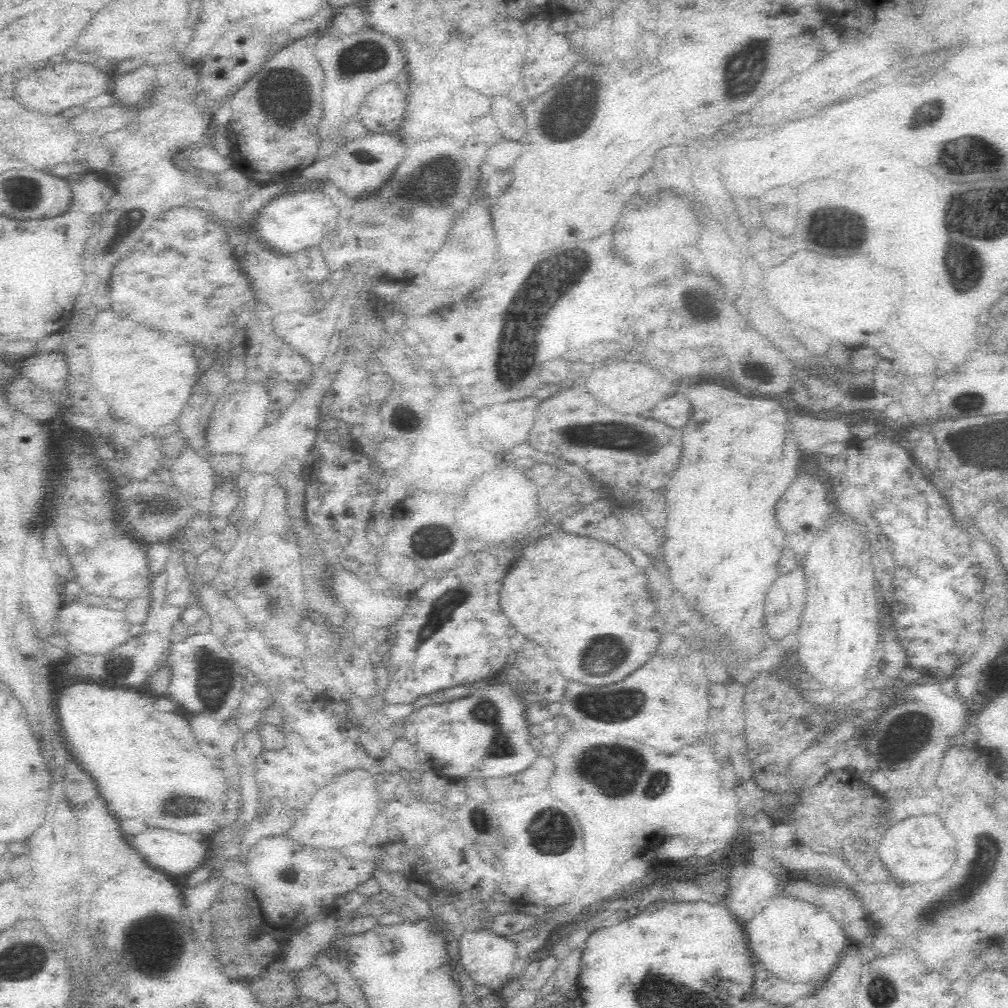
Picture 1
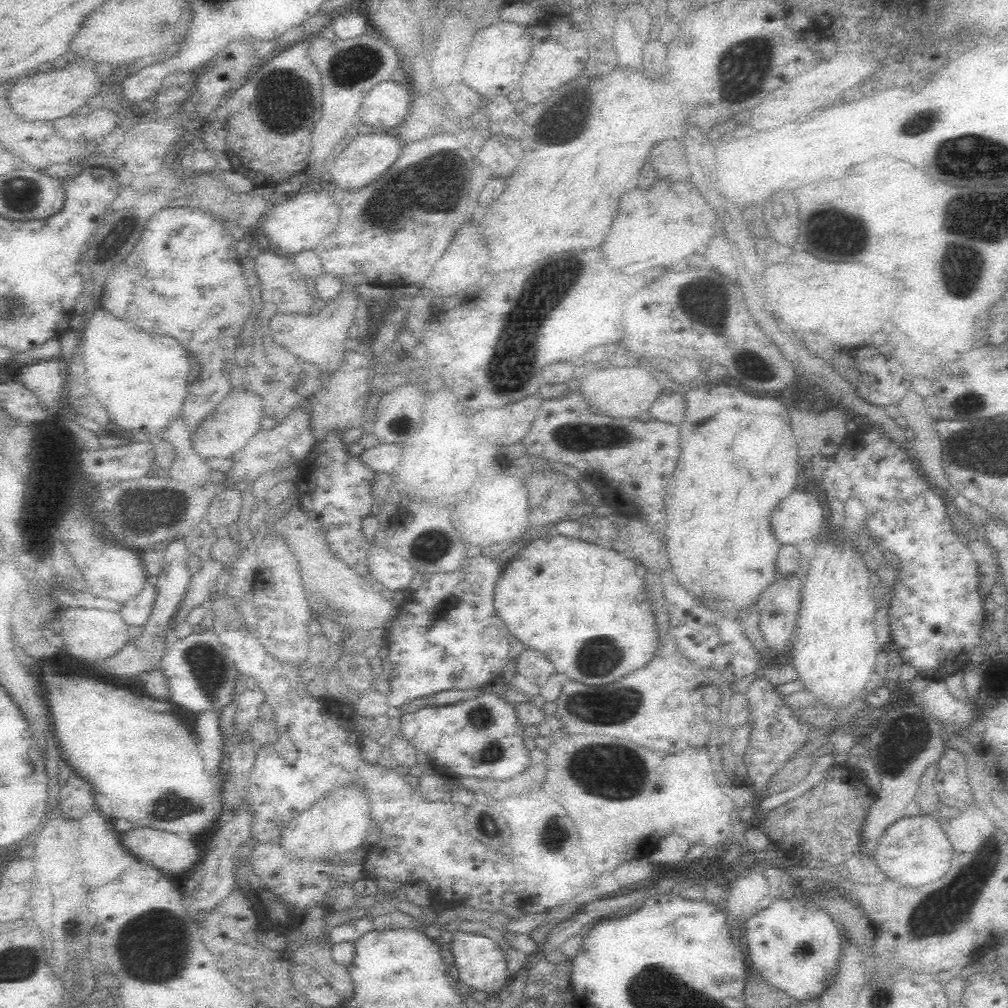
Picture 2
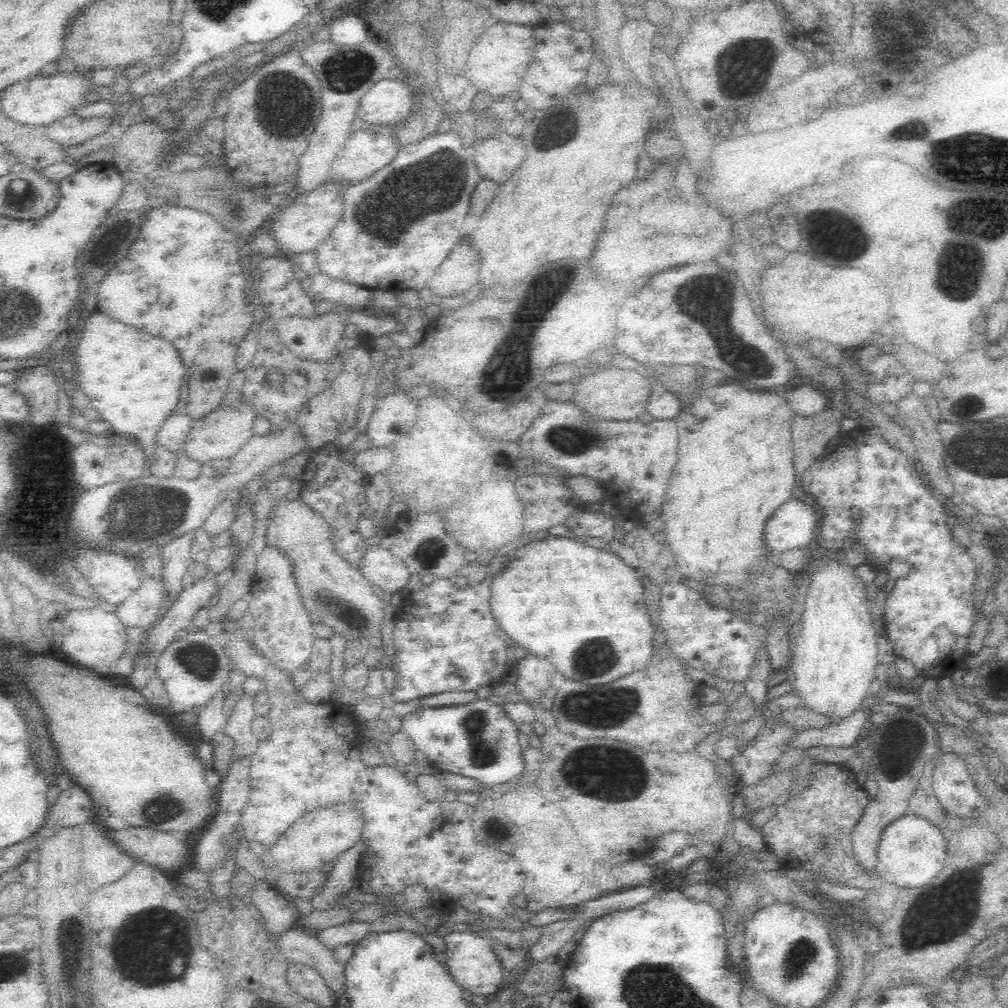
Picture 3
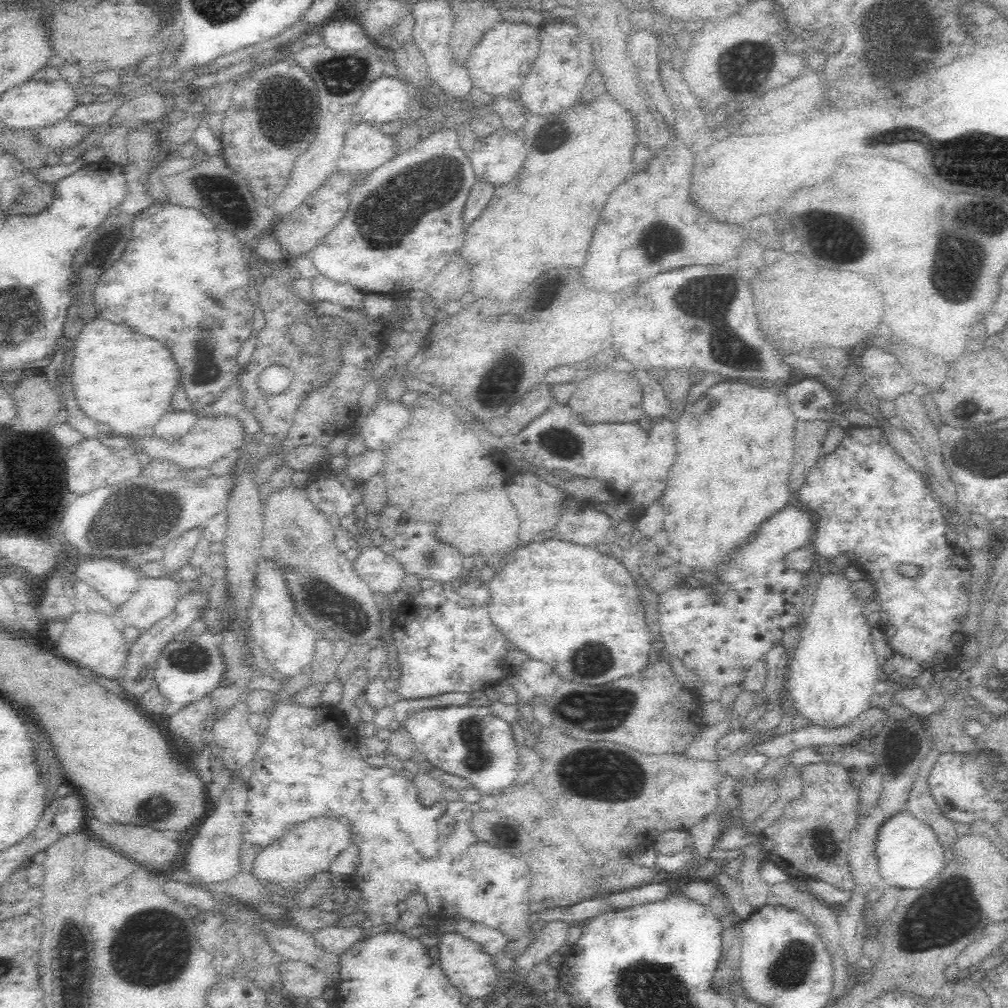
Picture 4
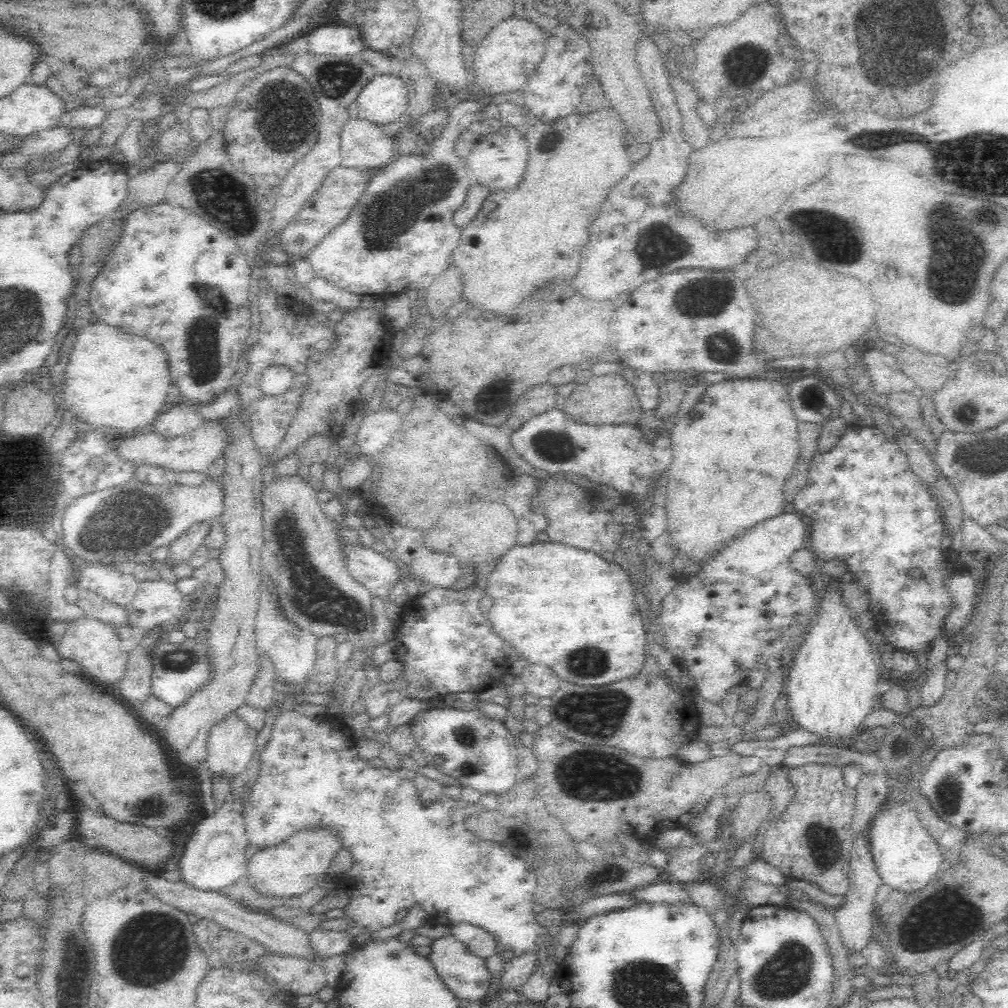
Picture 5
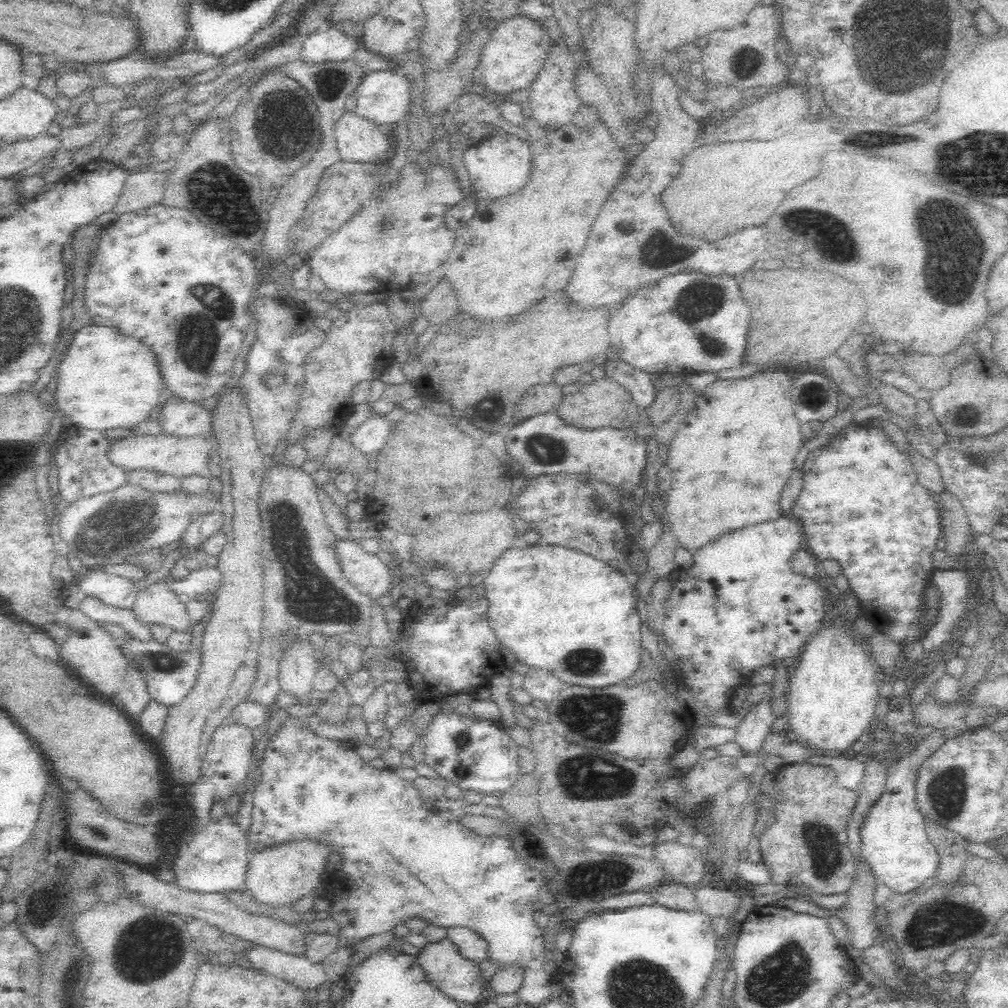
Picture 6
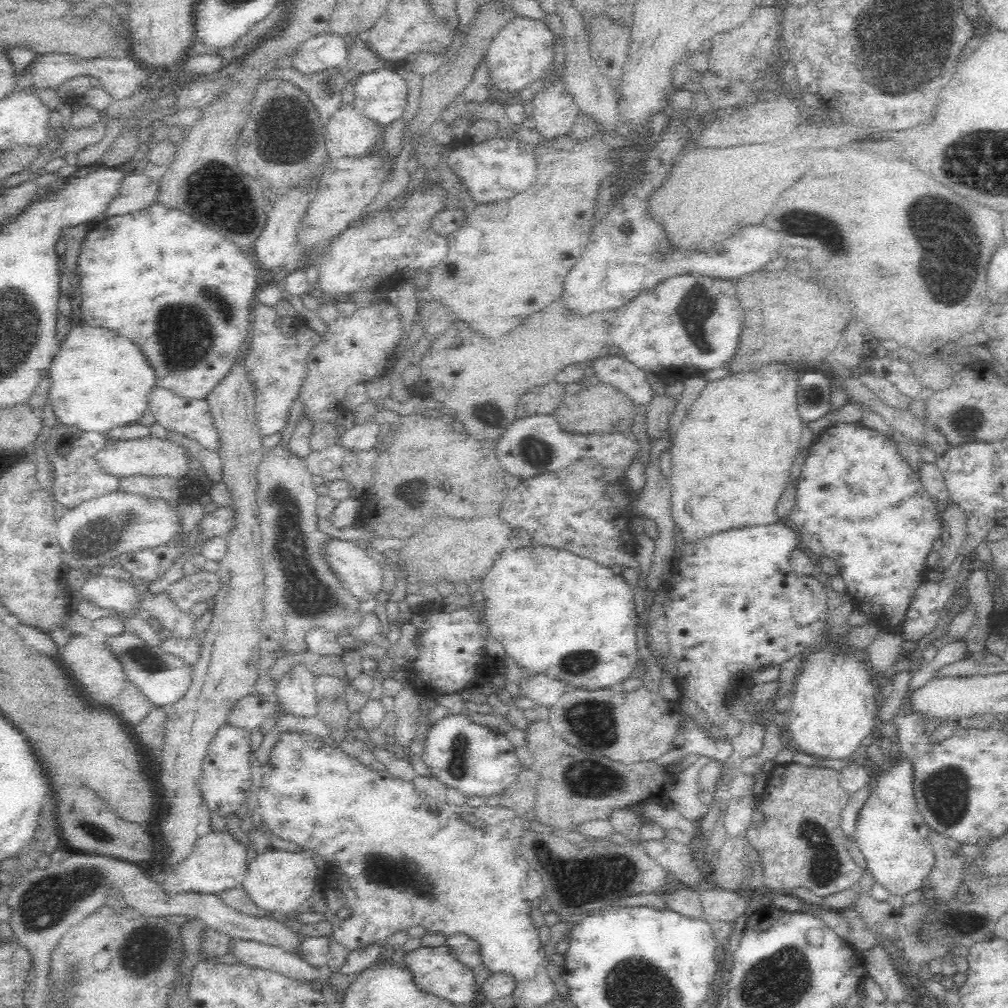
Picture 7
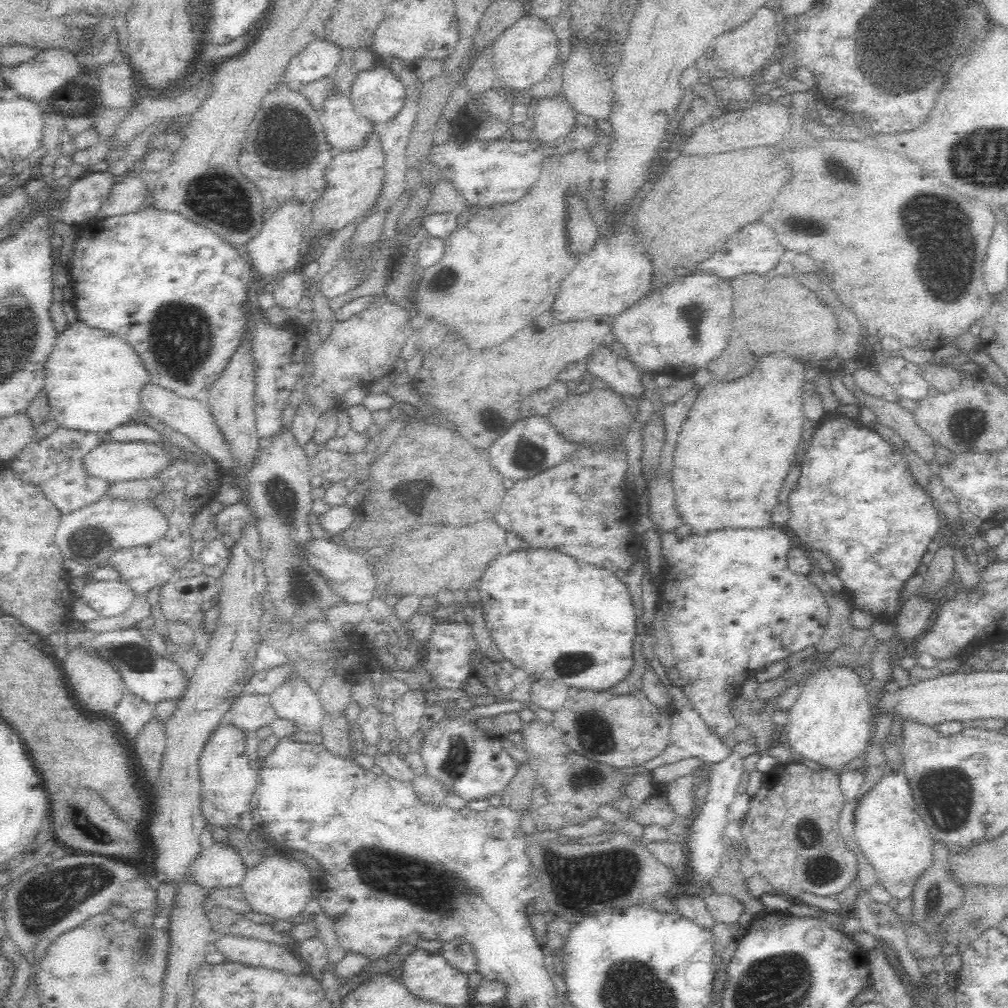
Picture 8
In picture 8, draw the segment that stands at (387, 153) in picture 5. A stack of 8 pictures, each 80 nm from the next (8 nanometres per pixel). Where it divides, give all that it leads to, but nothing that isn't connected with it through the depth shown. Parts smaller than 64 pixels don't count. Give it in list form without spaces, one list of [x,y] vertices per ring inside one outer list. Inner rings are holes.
[[[336,95],[327,102],[320,122],[326,132],[326,140],[332,148],[354,152],[366,146],[370,135],[374,133],[374,123],[354,112],[350,102],[350,98]]]

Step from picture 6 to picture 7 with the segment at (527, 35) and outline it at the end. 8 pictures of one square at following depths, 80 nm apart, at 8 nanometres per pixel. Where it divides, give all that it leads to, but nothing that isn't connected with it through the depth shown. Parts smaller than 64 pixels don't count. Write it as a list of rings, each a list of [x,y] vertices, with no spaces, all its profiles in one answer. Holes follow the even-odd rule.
[[[515,14],[492,36],[482,60],[492,86],[498,90],[514,92],[529,88],[533,82],[542,79],[553,60],[552,48],[556,40],[548,29],[547,21]]]

